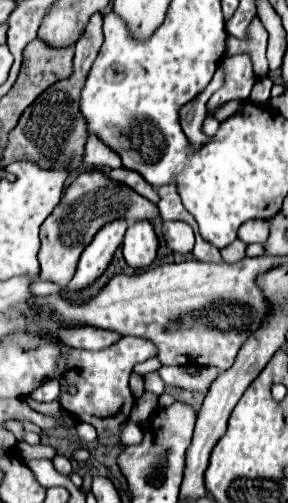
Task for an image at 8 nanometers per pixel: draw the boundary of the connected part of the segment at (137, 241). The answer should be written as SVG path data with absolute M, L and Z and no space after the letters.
M141 220L127 228L121 248L129 266L147 268L149 264L153 264L157 256L157 246L159 246L159 240L155 236L153 224Z

